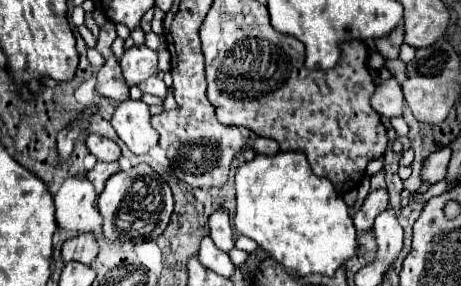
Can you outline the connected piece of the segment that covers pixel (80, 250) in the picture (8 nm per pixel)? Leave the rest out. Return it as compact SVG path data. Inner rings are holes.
M81 234L63 244L61 260L63 262L81 262L85 266L91 266L93 260L97 258L97 254L99 254L99 246L97 246L95 236Z

